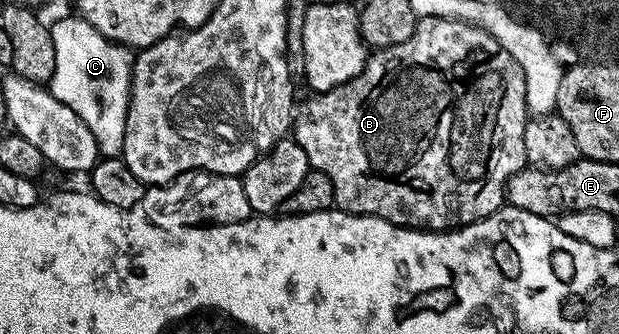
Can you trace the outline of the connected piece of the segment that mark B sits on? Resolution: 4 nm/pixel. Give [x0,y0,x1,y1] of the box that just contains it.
[291,16,527,232]

